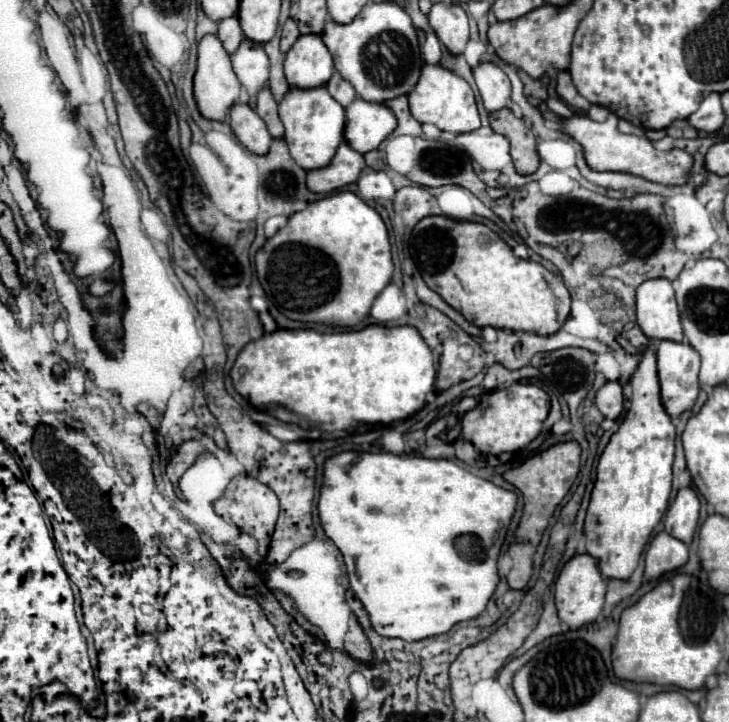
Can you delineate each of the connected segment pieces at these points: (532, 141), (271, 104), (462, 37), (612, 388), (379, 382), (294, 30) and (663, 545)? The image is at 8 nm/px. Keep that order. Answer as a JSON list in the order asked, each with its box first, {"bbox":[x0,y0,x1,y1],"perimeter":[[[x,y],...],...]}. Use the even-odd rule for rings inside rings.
[{"bbox":[490,108,540,174],"perimeter":[[[502,108],[490,114],[490,126],[494,132],[504,134],[510,140],[510,154],[520,174],[536,172],[540,156],[536,154],[536,136],[530,132],[522,118],[516,118],[512,110]]]},{"bbox":[256,84,284,138],"perimeter":[[[266,84],[264,90],[260,90],[260,94],[256,96],[256,112],[258,112],[258,116],[266,122],[270,134],[276,136],[276,138],[282,138],[284,126],[282,126],[282,122],[280,122],[280,118],[278,118],[278,102],[274,100],[268,84]]]},{"bbox":[428,2,468,54],"perimeter":[[[436,2],[428,12],[428,20],[440,42],[452,52],[462,54],[468,42],[468,16],[458,4]]]},{"bbox":[594,382,624,420],"perimeter":[[[606,382],[606,384],[596,392],[594,404],[596,404],[596,408],[602,412],[604,418],[616,420],[616,418],[620,416],[620,412],[622,412],[622,404],[624,404],[622,386],[620,386],[618,382]]]},{"bbox":[230,324,436,432],"perimeter":[[[370,324],[362,330],[348,330],[338,334],[322,334],[308,328],[276,330],[272,334],[264,334],[256,342],[248,342],[242,348],[230,370],[230,378],[236,392],[248,398],[252,406],[260,410],[268,410],[270,406],[284,406],[269,413],[285,423],[300,427],[318,422],[320,430],[330,432],[347,430],[361,424],[390,424],[392,420],[408,418],[424,406],[428,392],[434,388],[436,368],[430,346],[414,326],[388,328],[382,324]],[[296,414],[304,416],[310,423],[300,422]]]},{"bbox":[280,18,300,52],"perimeter":[[[292,18],[286,20],[286,24],[282,26],[282,42],[280,42],[280,50],[282,52],[288,52],[290,46],[296,42],[296,38],[300,36],[300,30],[296,26],[296,22]]]},{"bbox":[644,532,688,580],"perimeter":[[[660,532],[648,544],[648,550],[644,556],[644,564],[646,564],[644,578],[656,580],[664,572],[680,568],[686,560],[688,560],[688,546],[678,538],[670,536],[668,532]]]}]

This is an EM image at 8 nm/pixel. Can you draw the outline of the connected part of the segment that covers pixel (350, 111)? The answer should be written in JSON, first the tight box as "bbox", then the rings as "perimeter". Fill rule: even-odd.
{"bbox":[346,98,396,154],"perimeter":[[[356,98],[346,108],[346,142],[350,148],[366,154],[376,150],[382,140],[386,140],[396,128],[396,116],[388,106],[366,102]]]}

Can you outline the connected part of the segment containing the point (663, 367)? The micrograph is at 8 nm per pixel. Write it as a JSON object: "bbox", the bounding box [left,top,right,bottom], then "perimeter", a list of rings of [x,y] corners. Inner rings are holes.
{"bbox":[658,340,700,418],"perimeter":[[[660,340],[658,342],[658,378],[662,384],[662,404],[672,418],[678,418],[684,410],[690,410],[698,398],[698,370],[700,370],[700,354],[692,350],[686,342]]]}

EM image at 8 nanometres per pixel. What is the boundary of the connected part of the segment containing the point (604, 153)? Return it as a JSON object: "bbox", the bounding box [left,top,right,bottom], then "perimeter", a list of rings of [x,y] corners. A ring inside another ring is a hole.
{"bbox":[562,114,694,186],"perimeter":[[[610,114],[606,122],[594,122],[586,116],[572,116],[564,120],[562,130],[570,134],[576,142],[582,144],[586,162],[592,170],[616,170],[616,172],[630,172],[642,176],[650,182],[668,184],[668,186],[684,186],[688,174],[692,170],[694,158],[686,150],[656,150],[654,142],[648,138],[640,138],[634,134],[622,134],[618,130],[618,116]]]}

